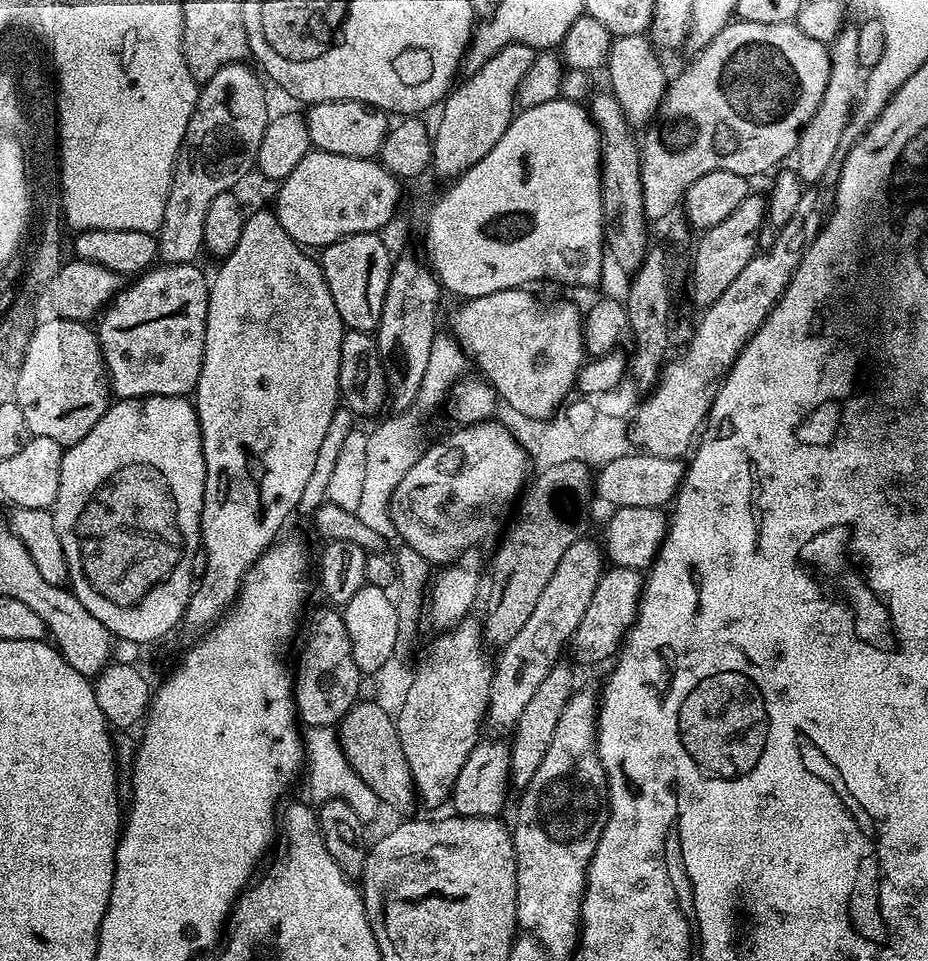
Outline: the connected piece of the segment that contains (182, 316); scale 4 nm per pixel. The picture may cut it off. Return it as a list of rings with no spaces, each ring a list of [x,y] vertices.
[[[164,264],[163,266],[153,267],[143,273],[139,278],[133,279],[129,286],[121,287],[116,293],[111,304],[100,313],[98,325],[95,329],[96,337],[100,340],[100,349],[104,355],[104,365],[108,368],[108,379],[113,393],[121,400],[137,400],[143,396],[183,396],[195,393],[196,383],[202,370],[204,361],[204,343],[206,342],[206,318],[208,317],[208,289],[210,287],[209,277],[203,276],[199,272],[196,264]]]

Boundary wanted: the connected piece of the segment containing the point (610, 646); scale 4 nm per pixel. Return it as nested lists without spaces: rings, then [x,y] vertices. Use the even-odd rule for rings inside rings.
[[[609,567],[602,575],[582,622],[574,630],[570,641],[570,652],[576,655],[580,664],[600,664],[604,659],[615,657],[624,637],[636,620],[640,610],[640,594],[644,591],[645,577],[634,568]]]

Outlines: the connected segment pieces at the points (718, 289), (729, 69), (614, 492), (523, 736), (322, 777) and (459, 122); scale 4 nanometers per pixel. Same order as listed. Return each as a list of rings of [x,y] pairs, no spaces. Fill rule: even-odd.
[[[749,194],[738,202],[738,210],[730,210],[730,215],[718,226],[710,226],[699,233],[696,253],[692,256],[692,281],[688,284],[688,296],[697,304],[697,309],[709,308],[718,298],[722,298],[726,286],[738,278],[746,262],[757,255],[756,230],[765,219],[765,197]]]
[[[736,18],[732,23],[727,24],[703,50],[695,53],[691,57],[692,64],[686,65],[676,77],[674,75],[671,77],[654,119],[643,129],[644,137],[641,135],[638,140],[642,202],[644,203],[644,215],[648,217],[649,221],[663,221],[668,213],[683,201],[684,190],[689,188],[695,180],[702,178],[702,174],[710,174],[710,170],[730,170],[730,174],[753,178],[752,176],[760,176],[763,172],[771,173],[777,166],[783,165],[785,163],[783,160],[787,161],[791,157],[792,151],[798,146],[800,132],[806,126],[806,122],[810,122],[810,118],[814,116],[814,110],[818,108],[818,102],[822,100],[822,94],[826,92],[826,82],[830,78],[828,49],[829,45],[814,42],[814,38],[802,34],[802,30],[798,30],[798,26],[794,22],[766,25],[761,22]]]
[[[629,454],[606,462],[598,468],[594,476],[594,492],[600,495],[613,509],[626,506],[650,506],[663,509],[676,499],[680,481],[684,479],[686,467],[683,459],[658,458],[647,454]]]
[[[558,662],[552,667],[550,674],[546,674],[545,680],[538,686],[535,694],[530,697],[526,710],[518,714],[518,722],[511,733],[512,740],[510,739],[512,754],[508,779],[513,789],[523,790],[530,782],[530,778],[534,778],[538,766],[542,766],[542,758],[546,758],[546,750],[550,750],[550,742],[554,739],[558,718],[562,718],[562,710],[566,710],[566,702],[570,702],[573,691],[571,670],[564,662]]]
[[[330,726],[309,727],[304,734],[306,780],[310,796],[321,804],[326,801],[342,800],[354,806],[354,812],[365,826],[372,826],[382,811],[382,805],[372,788],[361,779],[361,776],[351,767],[343,748],[337,729]]]
[[[507,44],[500,48],[493,58],[488,59],[481,70],[471,73],[466,78],[468,79],[466,82],[461,81],[445,97],[440,108],[440,111],[442,110],[440,121],[437,122],[436,128],[434,124],[434,135],[432,136],[431,167],[434,172],[436,168],[436,172],[440,176],[448,176],[447,178],[461,176],[470,166],[482,162],[482,158],[486,158],[486,154],[490,154],[490,150],[494,150],[498,138],[502,138],[502,134],[506,134],[506,130],[512,125],[512,117],[516,112],[518,86],[522,82],[523,75],[533,65],[536,53],[535,49],[524,44]]]

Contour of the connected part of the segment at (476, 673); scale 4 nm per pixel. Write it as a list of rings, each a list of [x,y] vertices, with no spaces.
[[[465,618],[458,623],[452,625],[451,628],[441,631],[440,637],[432,644],[432,649],[424,656],[424,661],[421,662],[420,668],[417,667],[413,674],[413,682],[410,685],[410,691],[406,697],[406,702],[402,707],[402,712],[395,716],[398,736],[401,738],[403,753],[406,754],[406,759],[410,764],[410,772],[413,774],[413,782],[416,787],[417,797],[421,801],[424,800],[430,807],[436,808],[440,803],[447,801],[452,795],[452,787],[458,778],[458,774],[462,774],[462,766],[466,766],[466,758],[470,758],[470,754],[474,750],[474,746],[480,743],[482,733],[480,727],[485,727],[486,717],[488,714],[488,703],[490,702],[490,694],[492,693],[492,674],[494,671],[493,665],[490,663],[490,656],[484,653],[486,649],[486,641],[482,631],[482,624],[479,619],[472,620],[473,618]]]

